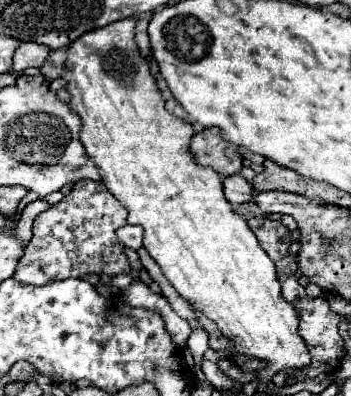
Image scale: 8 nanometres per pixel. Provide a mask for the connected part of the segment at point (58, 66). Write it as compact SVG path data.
M58 49L58 51L52 51L46 59L46 63L40 67L40 73L46 75L48 79L56 79L56 77L62 77L64 73L64 63L66 63L66 49Z

